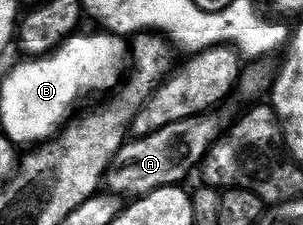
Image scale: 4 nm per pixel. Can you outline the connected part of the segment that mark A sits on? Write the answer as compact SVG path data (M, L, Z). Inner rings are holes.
M200 116L198 118L186 118L177 124L169 124L157 132L153 132L144 138L132 137L131 142L127 142L115 154L115 159L110 159L105 173L105 186L112 195L118 196L123 200L134 200L143 198L151 194L154 190L166 190L178 187L191 174L191 169L198 167L212 146L217 141L215 134L215 122L211 116Z

